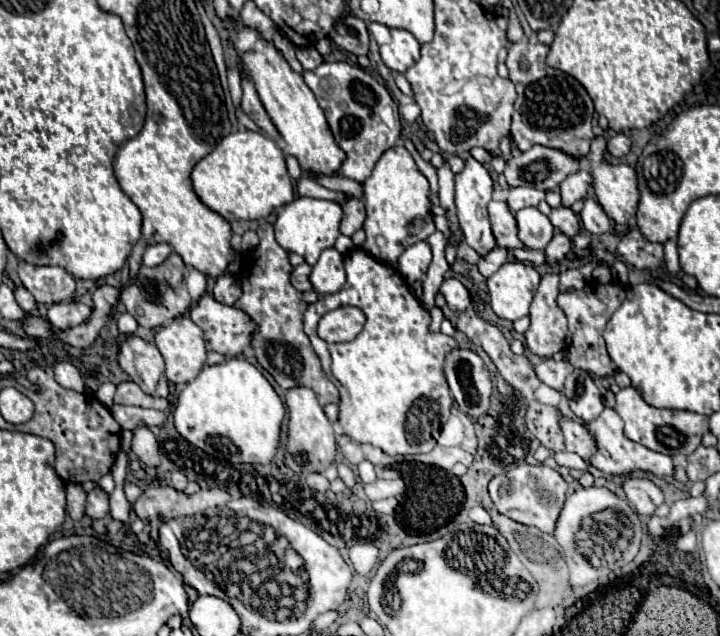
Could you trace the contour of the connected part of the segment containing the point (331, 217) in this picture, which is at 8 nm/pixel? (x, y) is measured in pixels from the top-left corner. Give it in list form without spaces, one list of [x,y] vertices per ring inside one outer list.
[[[296,197],[288,205],[280,207],[276,213],[276,223],[274,223],[274,233],[276,241],[280,247],[286,251],[298,253],[304,257],[308,265],[314,265],[324,249],[330,249],[340,235],[338,225],[342,219],[342,207],[336,201],[322,201],[322,199],[312,199],[312,197]]]

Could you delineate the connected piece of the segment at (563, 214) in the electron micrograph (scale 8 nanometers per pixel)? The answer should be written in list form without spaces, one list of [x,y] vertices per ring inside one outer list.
[[[558,207],[558,209],[552,209],[552,213],[548,215],[548,219],[552,221],[554,227],[558,227],[564,235],[568,237],[574,237],[578,231],[580,231],[580,223],[578,223],[578,217],[572,209],[566,209],[566,207]]]

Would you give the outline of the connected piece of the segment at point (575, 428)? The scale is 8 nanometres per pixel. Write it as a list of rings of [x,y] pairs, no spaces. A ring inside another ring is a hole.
[[[560,415],[560,429],[564,433],[564,451],[574,451],[582,459],[590,459],[590,455],[594,453],[594,445],[586,427],[566,415]]]

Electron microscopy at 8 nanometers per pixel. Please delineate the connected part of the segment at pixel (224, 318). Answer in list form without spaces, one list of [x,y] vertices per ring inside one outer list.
[[[204,295],[190,309],[190,319],[204,331],[208,351],[226,357],[238,357],[250,345],[250,335],[256,329],[254,321],[236,307],[222,305],[214,297]]]

